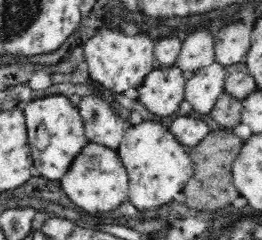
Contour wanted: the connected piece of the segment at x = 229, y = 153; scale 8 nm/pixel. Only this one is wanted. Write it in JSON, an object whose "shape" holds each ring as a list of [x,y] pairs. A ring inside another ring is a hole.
{"shape":[[[225,128],[210,131],[207,137],[195,145],[189,153],[193,162],[193,175],[183,187],[185,197],[195,197],[195,203],[209,203],[209,197],[215,197],[217,203],[223,203],[223,197],[219,197],[219,195],[231,187],[231,165],[243,143],[241,138],[235,136],[233,132],[228,132]]]}

